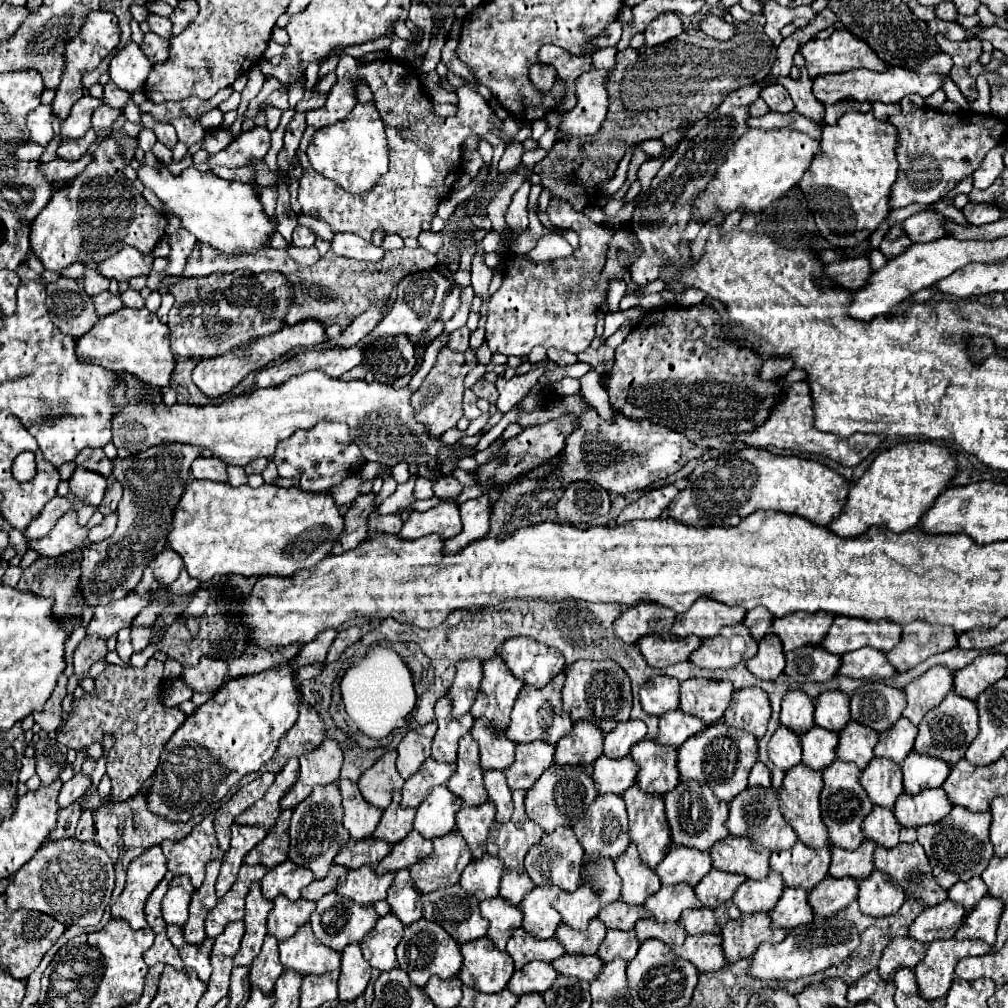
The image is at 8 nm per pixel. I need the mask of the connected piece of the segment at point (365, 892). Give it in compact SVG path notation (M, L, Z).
M361 867L347 873L347 879L337 887L337 893L353 899L359 905L373 905L387 897L387 889L393 881L393 873L377 875L373 867Z

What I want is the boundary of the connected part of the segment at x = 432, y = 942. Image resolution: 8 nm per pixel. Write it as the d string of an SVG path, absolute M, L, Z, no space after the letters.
M419 919L417 923L405 927L405 935L397 945L397 963L403 971L407 971L409 979L415 985L423 987L425 981L429 981L429 977L433 975L441 979L451 979L461 969L463 955L459 945L451 939L451 935L441 925L427 919Z

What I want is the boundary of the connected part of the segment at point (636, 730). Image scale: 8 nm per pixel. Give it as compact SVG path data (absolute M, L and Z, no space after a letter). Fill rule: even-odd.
M623 721L613 729L611 733L605 735L605 755L607 757L625 757L629 755L631 747L639 741L643 741L647 735L647 725L643 721Z

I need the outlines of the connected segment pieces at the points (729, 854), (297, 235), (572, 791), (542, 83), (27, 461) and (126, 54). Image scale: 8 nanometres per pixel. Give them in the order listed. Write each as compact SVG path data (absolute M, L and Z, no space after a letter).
M727 835L711 849L713 867L731 873L745 873L749 879L763 879L769 875L771 851L743 837Z
M295 227L293 231L293 245L295 247L313 247L315 243L315 233L309 227Z
M551 765L539 777L539 781L527 791L525 809L527 809L527 815L531 821L535 821L545 833L551 833L559 825L573 827L585 815L585 809L589 809L589 805L595 801L597 795L599 793L593 785L593 775L591 775L589 767L583 767L583 765L569 765L569 767Z
M533 65L529 69L529 77L539 91L549 91L555 83L555 69L551 65Z
M21 453L13 463L13 477L17 481L29 481L35 477L35 455Z
M129 43L113 55L109 75L111 75L111 81L115 81L123 91L135 93L143 89L151 67L153 65L145 57L141 47L137 43Z

